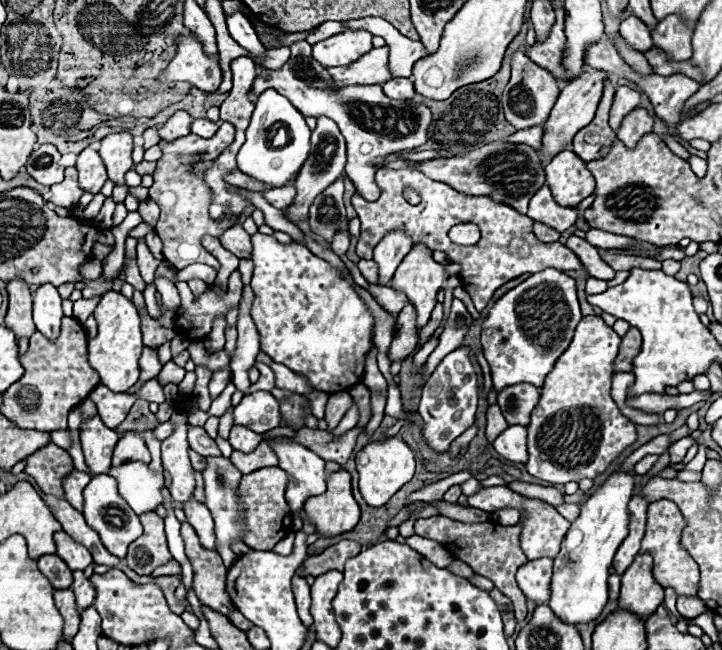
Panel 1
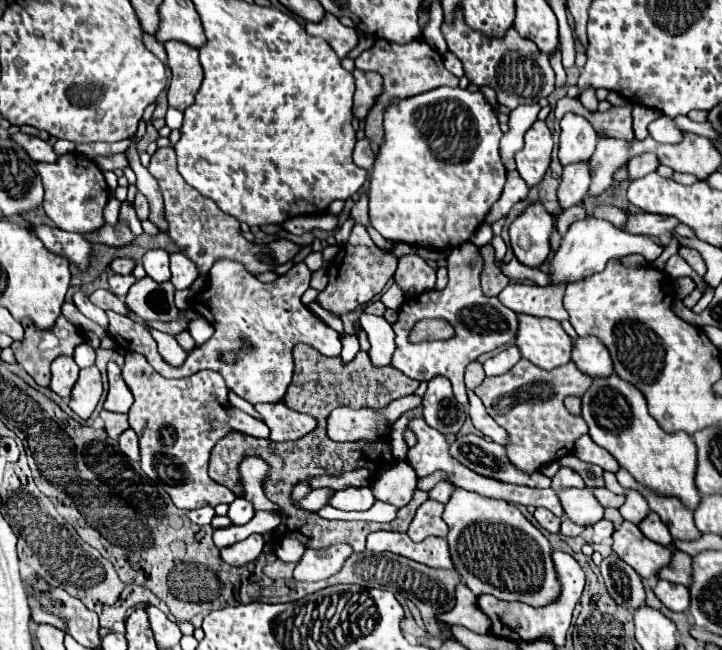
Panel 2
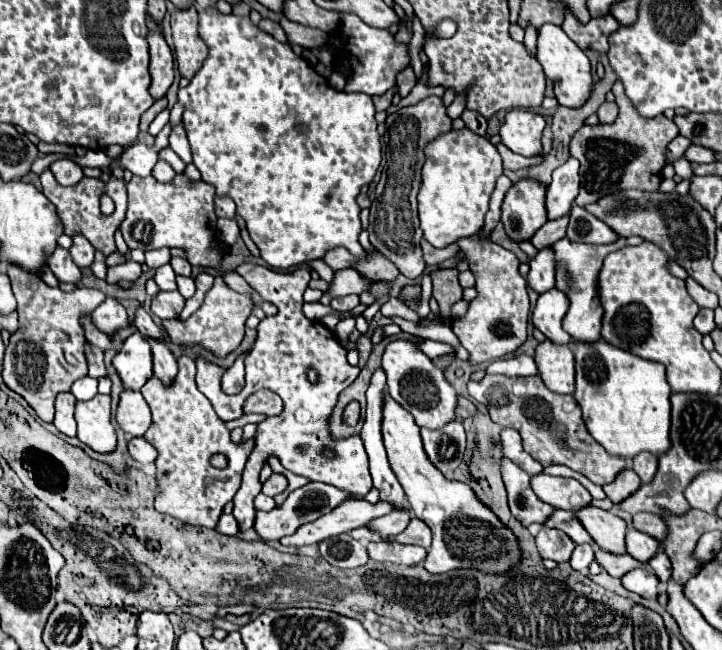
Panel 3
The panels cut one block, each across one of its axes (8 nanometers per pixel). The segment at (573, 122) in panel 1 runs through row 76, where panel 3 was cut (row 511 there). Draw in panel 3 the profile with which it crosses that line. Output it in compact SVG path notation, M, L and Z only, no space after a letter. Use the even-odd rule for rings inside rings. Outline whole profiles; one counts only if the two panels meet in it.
M586 506L576 512L576 518L586 528L586 532L594 538L594 542L614 554L624 554L624 536L626 522L614 512L606 512L594 506Z

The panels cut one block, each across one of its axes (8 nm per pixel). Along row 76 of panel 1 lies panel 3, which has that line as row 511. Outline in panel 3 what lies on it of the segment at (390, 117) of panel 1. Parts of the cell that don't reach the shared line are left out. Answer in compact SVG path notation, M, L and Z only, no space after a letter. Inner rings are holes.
M308 482L306 486L294 490L294 492L292 492L280 506L276 506L274 510L270 510L270 512L258 510L258 512L256 512L254 528L256 528L256 532L258 532L258 536L260 536L262 540L280 540L282 536L294 534L294 530L298 530L298 526L308 524L308 522L314 522L316 518L320 518L320 516L332 512L336 506L340 506L340 502L350 500L350 498L352 498L352 500L366 500L366 502L372 502L372 504L378 502L378 494L376 494L374 490L370 490L370 492L364 494L364 496L352 496L352 494L348 494L348 492L344 492L344 490L336 488L336 486L332 486L332 484Z

